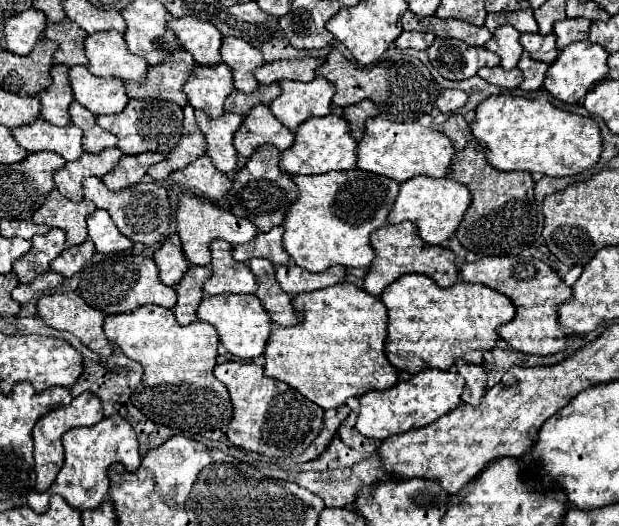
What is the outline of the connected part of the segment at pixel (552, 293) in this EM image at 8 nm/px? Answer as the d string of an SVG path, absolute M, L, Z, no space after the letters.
M481 257L477 263L463 263L459 275L465 283L481 283L507 295L517 309L511 323L499 327L499 337L509 347L529 355L553 355L565 351L567 337L561 331L557 307L571 297L571 287L543 261L521 257Z

